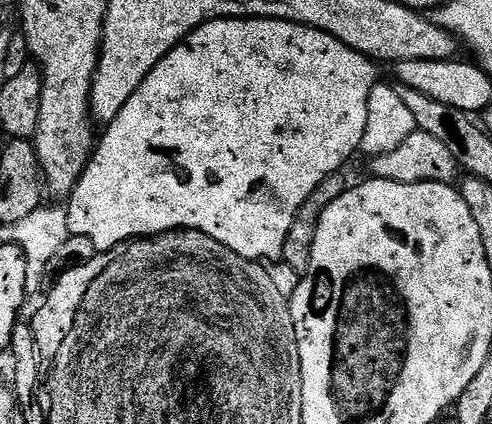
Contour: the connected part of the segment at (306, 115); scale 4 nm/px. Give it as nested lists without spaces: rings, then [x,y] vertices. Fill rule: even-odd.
[[[224,17],[208,19],[192,34],[182,39],[174,49],[155,66],[153,73],[141,81],[137,93],[125,101],[125,109],[117,113],[112,123],[106,124],[104,133],[87,162],[83,176],[65,203],[67,230],[72,235],[89,237],[96,252],[115,251],[118,243],[126,244],[140,237],[161,235],[164,231],[203,231],[213,241],[221,241],[233,253],[246,259],[268,261],[282,260],[285,237],[289,225],[297,217],[297,209],[305,205],[305,197],[325,181],[325,177],[338,175],[343,166],[362,148],[365,137],[365,121],[369,121],[369,93],[373,93],[377,76],[376,64],[367,56],[349,49],[329,33],[316,27],[306,27],[300,23],[290,23],[284,19],[260,19],[258,17]]]

